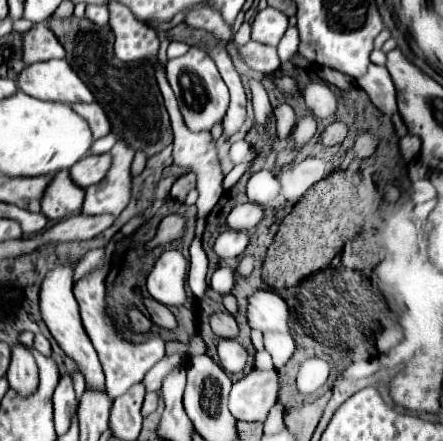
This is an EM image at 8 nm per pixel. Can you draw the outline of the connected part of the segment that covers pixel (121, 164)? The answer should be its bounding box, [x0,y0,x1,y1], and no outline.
[82,143,134,217]

